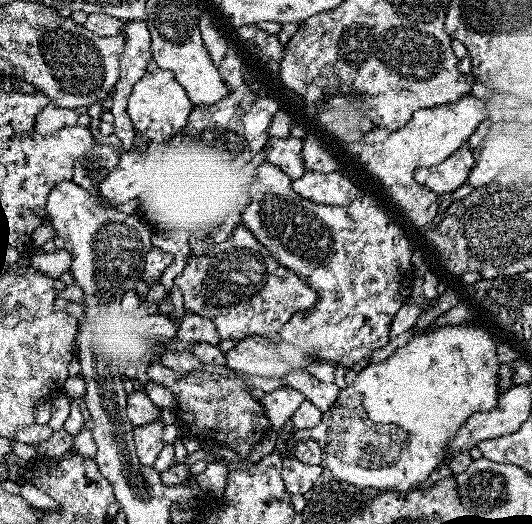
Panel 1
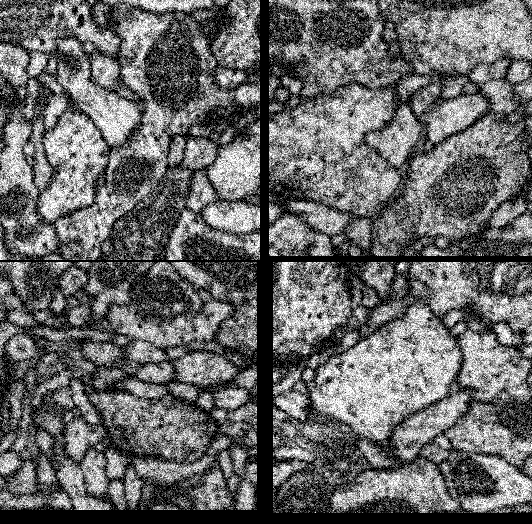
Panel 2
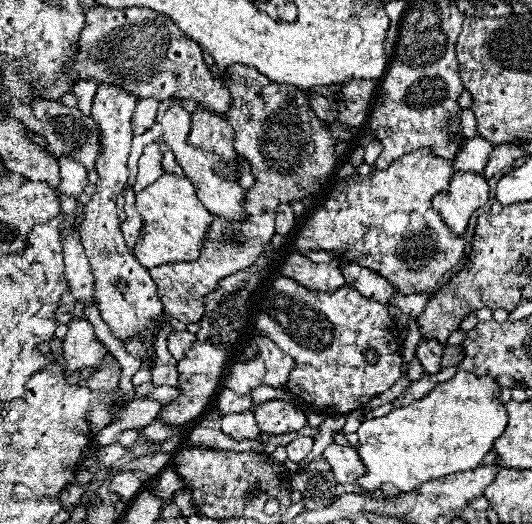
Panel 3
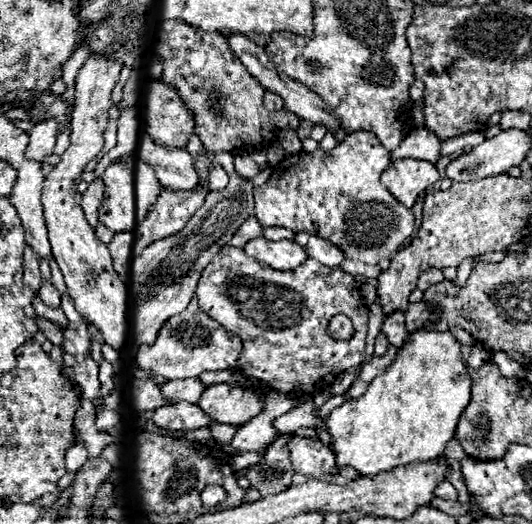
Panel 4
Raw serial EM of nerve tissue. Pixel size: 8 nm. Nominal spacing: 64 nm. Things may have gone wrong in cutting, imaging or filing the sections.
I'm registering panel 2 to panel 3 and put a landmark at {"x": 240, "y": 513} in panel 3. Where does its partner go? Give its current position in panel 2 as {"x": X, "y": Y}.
{"x": 156, "y": 455}

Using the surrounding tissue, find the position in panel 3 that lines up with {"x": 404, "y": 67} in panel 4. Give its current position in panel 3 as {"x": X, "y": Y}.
{"x": 451, "y": 83}

